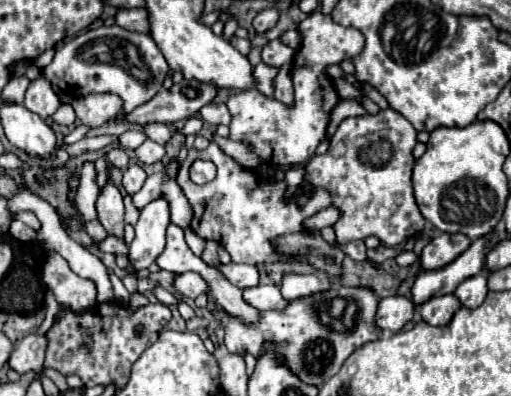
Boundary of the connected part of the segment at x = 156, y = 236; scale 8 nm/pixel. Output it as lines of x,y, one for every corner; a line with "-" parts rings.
165,196
149,202
135,226
135,240
129,244
129,260
137,270
149,268
165,248
165,230
171,224
169,202

